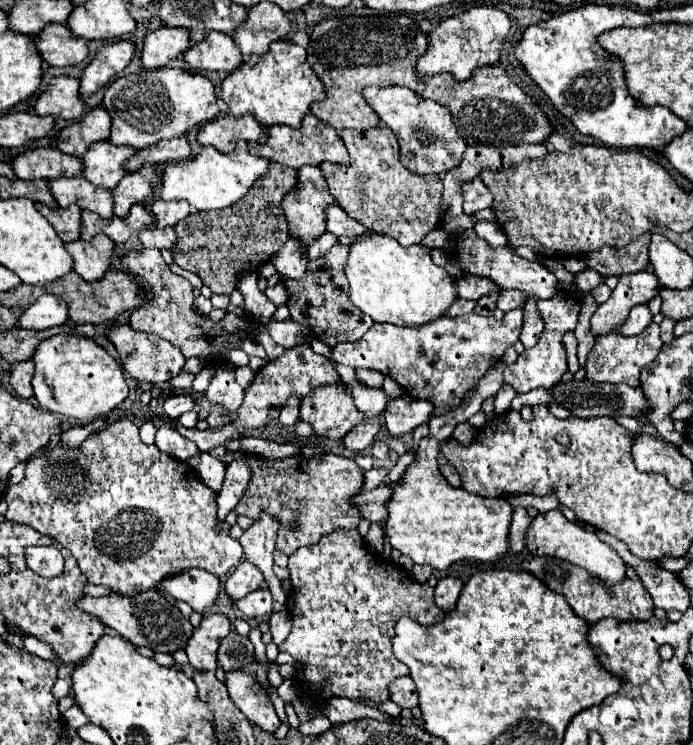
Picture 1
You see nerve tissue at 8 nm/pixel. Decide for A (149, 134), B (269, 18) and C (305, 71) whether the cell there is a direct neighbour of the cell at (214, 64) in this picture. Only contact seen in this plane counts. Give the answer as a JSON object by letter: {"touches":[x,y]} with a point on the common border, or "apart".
{"A":{"touches":[198,71]},"B":{"touches":[238,47]},"C":{"touches":[235,69]}}

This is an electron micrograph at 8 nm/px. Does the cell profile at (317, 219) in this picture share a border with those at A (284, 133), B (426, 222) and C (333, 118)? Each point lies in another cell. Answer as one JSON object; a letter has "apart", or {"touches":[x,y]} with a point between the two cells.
{"A":{"touches":[309,165]},"B":{"touches":[327,184]},"C":"apart"}

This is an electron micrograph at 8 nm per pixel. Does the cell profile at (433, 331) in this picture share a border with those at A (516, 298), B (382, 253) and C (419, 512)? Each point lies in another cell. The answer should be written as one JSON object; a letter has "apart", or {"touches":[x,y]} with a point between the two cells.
{"A":{"touches":[513,308]},"B":{"touches":[408,327]},"C":{"touches":[460,405]}}

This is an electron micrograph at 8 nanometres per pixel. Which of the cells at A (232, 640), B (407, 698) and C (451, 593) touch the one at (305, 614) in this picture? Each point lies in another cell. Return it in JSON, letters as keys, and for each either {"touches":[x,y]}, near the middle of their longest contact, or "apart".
{"A":"apart","B":{"touches":[394,682]},"C":{"touches":[435,602]}}

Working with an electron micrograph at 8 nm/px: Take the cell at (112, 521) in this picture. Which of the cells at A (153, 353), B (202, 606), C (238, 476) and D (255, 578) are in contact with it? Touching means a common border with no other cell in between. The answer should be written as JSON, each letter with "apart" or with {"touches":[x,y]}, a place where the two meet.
{"A":"apart","B":{"touches":[189,570]},"C":{"touches":[217,507]},"D":{"touches":[237,566]}}

